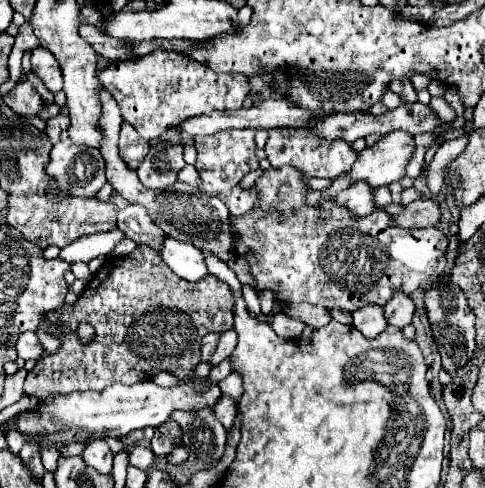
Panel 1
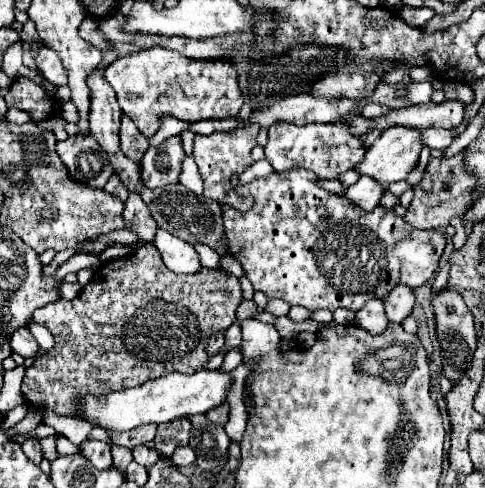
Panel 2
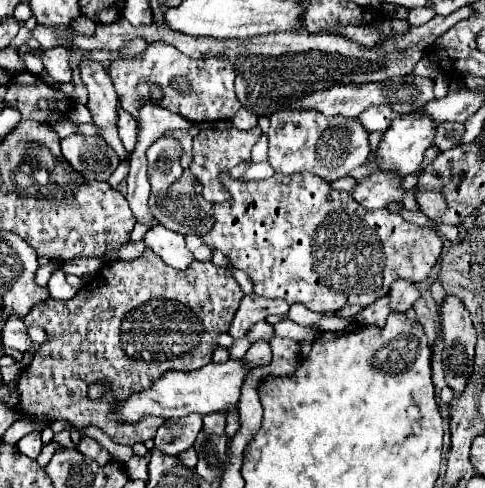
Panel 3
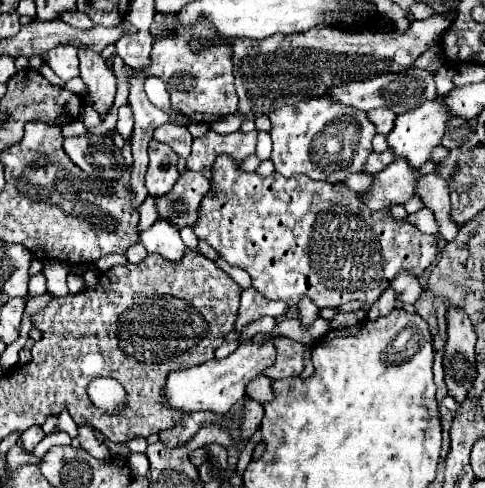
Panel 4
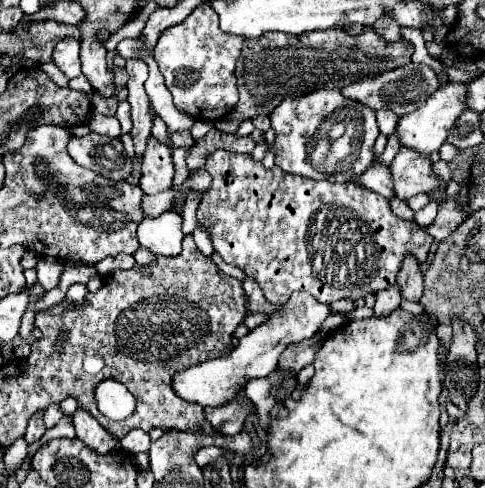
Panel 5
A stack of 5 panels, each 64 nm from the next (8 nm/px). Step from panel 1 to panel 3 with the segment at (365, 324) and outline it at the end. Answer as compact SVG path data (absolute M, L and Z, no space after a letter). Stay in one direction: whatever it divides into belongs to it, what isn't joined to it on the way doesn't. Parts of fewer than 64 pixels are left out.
M384 296L384 298L376 300L374 304L366 306L366 308L358 314L358 318L360 318L360 322L364 322L364 324L378 324L378 326L382 326L382 324L384 324L384 318L386 318L388 314L390 314L388 296Z

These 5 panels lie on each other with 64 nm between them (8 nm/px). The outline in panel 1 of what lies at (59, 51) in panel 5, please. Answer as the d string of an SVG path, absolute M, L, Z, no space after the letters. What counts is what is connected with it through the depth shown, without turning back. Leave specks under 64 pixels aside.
M46 48L32 50L32 70L42 78L42 82L50 92L58 92L62 88L60 66L56 64L56 58Z

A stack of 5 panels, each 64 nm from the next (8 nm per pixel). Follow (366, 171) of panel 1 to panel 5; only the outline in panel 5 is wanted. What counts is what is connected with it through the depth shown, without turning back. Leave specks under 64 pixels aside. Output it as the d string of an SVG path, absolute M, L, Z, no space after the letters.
M444 82L436 88L434 96L430 96L426 100L426 104L422 108L418 108L416 112L412 114L406 114L400 118L398 122L398 136L400 136L400 142L408 148L416 148L420 154L424 156L430 156L432 152L436 152L442 142L448 138L448 132L452 128L452 124L456 124L456 120L460 118L460 112L464 112L464 100L468 98L468 82Z

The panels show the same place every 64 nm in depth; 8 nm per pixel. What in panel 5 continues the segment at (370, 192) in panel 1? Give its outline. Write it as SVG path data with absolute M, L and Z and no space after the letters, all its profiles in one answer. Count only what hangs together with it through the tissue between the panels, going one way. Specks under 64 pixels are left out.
M400 148L394 162L390 164L394 178L394 194L402 200L408 200L414 194L430 194L440 188L442 180L432 170L432 160L420 156L412 148Z

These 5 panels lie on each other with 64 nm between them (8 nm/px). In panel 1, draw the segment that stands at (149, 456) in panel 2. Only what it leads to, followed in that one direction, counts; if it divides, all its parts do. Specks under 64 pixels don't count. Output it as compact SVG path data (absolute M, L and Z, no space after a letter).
M136 446L132 452L130 452L130 464L140 468L140 470L148 470L156 460L156 454L152 452L150 446Z

